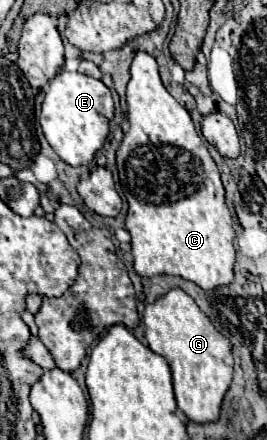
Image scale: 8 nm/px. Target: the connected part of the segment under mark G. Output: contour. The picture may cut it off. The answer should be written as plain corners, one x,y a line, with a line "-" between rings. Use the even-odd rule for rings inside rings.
176,287
158,297
154,303
148,303
142,317
146,325
148,347
154,353
166,357
166,361
170,363
178,407
190,421
216,421
224,393
228,391
232,381
234,361
230,353
230,341
214,329
212,321
198,309
194,299

